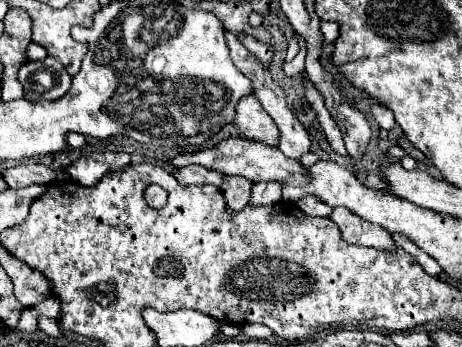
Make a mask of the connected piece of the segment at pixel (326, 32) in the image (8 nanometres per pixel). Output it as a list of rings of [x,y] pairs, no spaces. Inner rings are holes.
[[[320,22],[320,32],[324,44],[332,44],[338,36],[338,24],[336,22]]]

